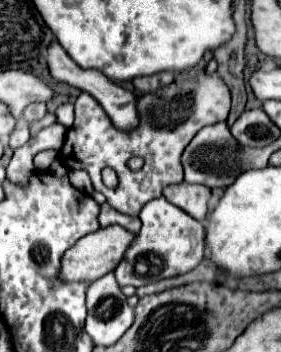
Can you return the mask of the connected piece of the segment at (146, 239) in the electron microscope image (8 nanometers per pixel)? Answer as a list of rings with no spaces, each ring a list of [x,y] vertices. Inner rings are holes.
[[[163,196],[151,200],[143,206],[139,214],[141,218],[141,234],[139,240],[131,246],[127,256],[115,268],[115,278],[119,286],[145,286],[149,282],[157,282],[163,278],[179,276],[183,272],[193,270],[205,254],[205,228],[201,222],[191,218],[177,206],[171,206]],[[137,258],[139,258],[139,276],[137,276]]]

